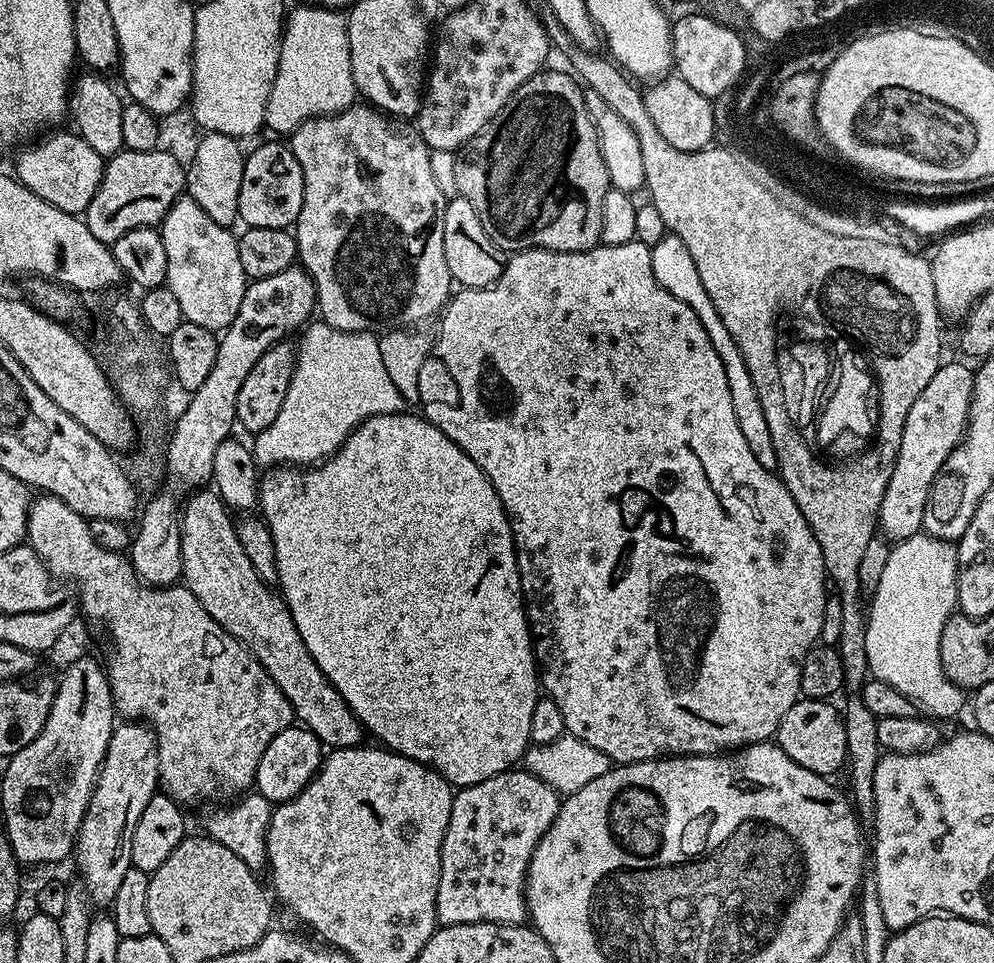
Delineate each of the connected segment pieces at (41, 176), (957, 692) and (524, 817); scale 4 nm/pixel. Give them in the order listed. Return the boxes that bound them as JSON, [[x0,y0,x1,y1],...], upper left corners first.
[[14,130,106,214],[866,534,966,722],[436,770,561,926]]

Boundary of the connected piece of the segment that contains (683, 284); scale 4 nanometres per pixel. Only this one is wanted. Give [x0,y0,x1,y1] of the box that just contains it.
[651,234,776,469]

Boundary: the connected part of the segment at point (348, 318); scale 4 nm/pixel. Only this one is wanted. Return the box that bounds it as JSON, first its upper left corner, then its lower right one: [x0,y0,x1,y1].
[290,102,454,334]

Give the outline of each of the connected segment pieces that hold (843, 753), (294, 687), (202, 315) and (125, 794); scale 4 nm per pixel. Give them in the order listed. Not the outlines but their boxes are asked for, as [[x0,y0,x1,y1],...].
[[774,700,848,778],[180,490,366,748],[158,194,250,333],[74,722,159,905]]

